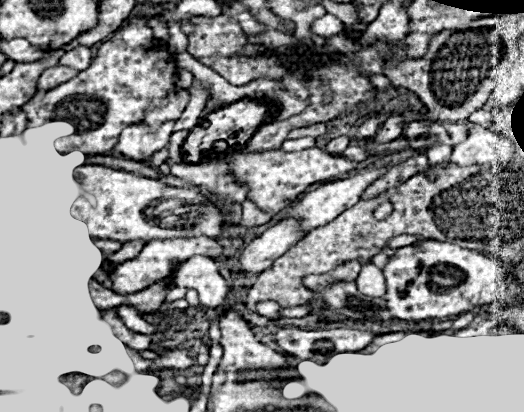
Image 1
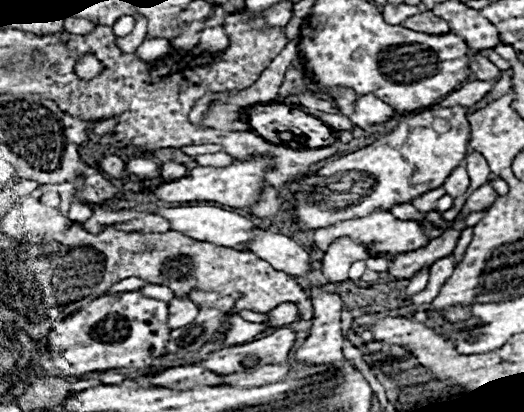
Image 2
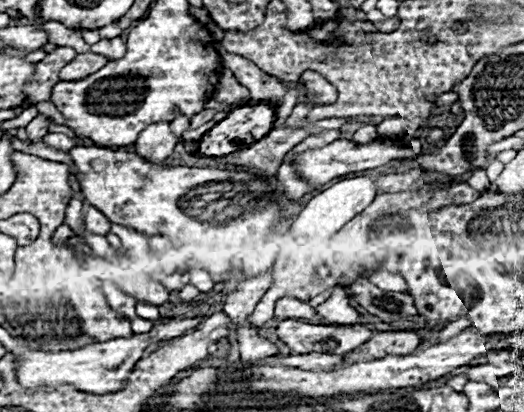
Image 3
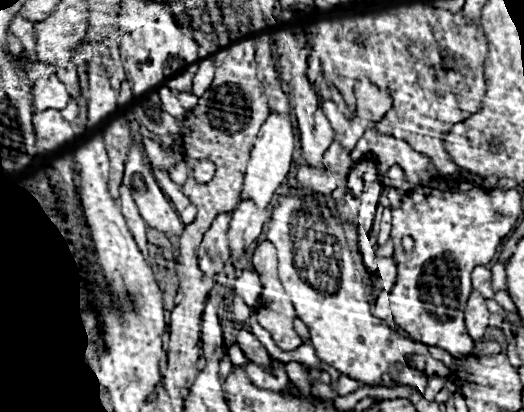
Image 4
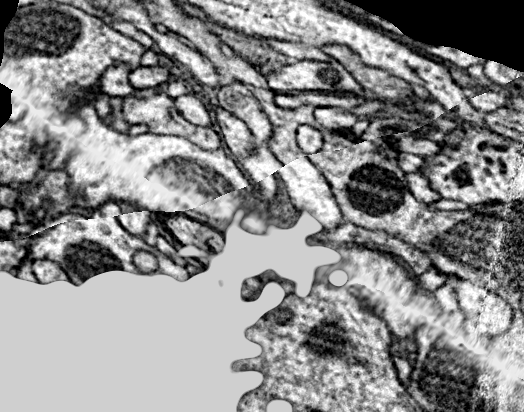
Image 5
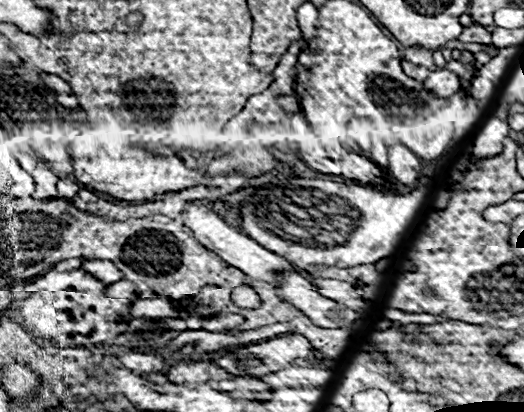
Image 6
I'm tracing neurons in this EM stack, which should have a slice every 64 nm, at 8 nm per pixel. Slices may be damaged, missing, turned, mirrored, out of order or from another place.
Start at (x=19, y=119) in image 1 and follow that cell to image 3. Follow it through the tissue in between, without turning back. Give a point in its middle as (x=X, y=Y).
(x=37, y=128)

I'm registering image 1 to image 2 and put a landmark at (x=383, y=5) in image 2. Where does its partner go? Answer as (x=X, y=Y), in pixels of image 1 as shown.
(x=88, y=49)

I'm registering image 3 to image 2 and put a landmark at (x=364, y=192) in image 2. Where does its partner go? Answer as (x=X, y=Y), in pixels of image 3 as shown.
(x=190, y=210)

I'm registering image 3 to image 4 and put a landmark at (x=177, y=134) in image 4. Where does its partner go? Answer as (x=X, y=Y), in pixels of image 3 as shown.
(x=365, y=290)

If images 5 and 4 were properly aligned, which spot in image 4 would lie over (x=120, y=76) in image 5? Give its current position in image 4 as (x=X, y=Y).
(x=267, y=370)

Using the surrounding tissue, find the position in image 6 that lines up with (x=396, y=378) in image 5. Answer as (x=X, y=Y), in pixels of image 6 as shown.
(x=71, y=86)

